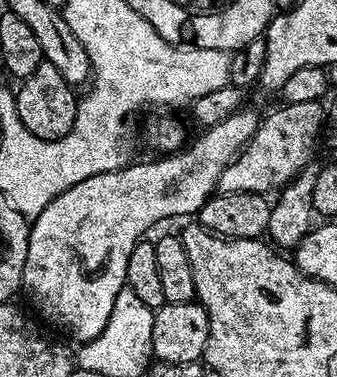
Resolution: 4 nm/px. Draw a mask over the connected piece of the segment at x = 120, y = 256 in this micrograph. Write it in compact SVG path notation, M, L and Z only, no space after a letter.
M241 109L226 120L201 130L196 140L189 142L182 150L161 157L156 161L139 163L133 161L121 165L115 171L98 173L78 181L60 196L54 197L38 215L31 220L24 266L23 290L32 294L36 307L48 319L61 323L81 344L98 337L110 319L114 301L119 291L127 284L126 265L136 243L155 223L168 219L171 215L195 216L206 200L212 198L216 182L255 133L258 116Z

